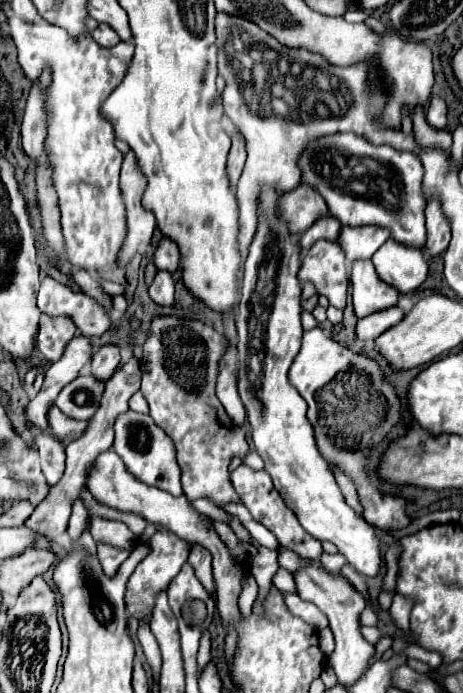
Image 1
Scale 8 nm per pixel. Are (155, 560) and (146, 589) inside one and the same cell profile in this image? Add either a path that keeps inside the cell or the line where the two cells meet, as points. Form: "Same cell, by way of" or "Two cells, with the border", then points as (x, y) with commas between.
Same cell, by way of (147, 575)

